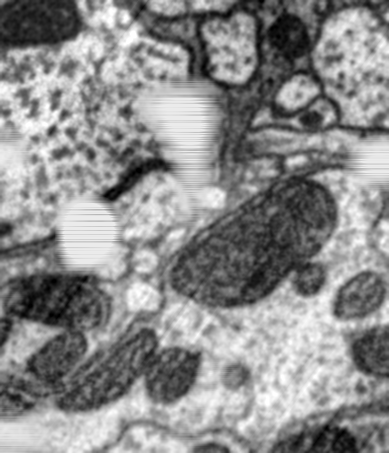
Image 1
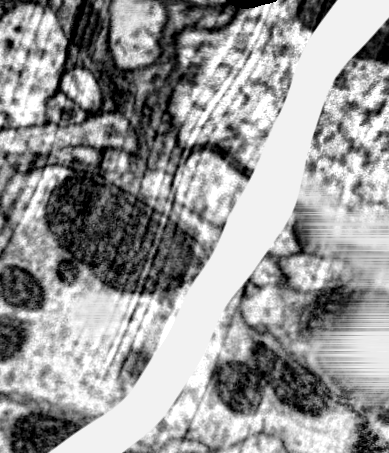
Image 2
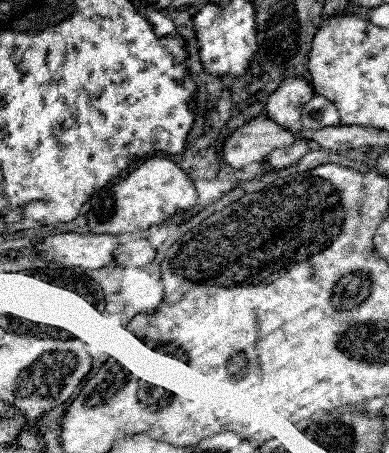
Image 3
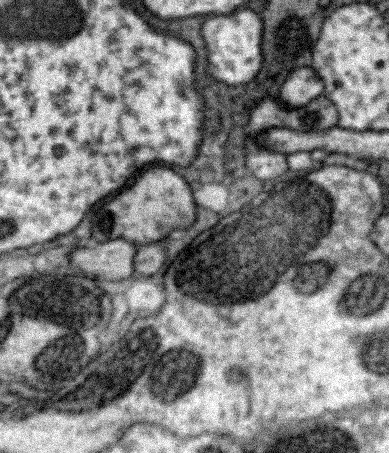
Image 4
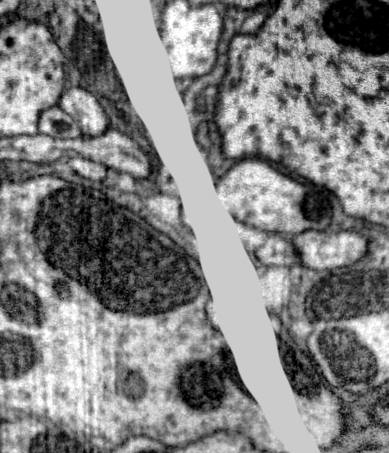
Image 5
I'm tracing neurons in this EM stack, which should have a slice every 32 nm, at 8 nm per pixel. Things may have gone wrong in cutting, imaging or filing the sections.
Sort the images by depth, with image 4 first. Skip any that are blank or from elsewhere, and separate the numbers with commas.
4, 1, 2, 5, 3

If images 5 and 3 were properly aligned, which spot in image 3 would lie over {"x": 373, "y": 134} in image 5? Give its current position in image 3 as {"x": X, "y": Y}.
{"x": 41, "y": 138}

